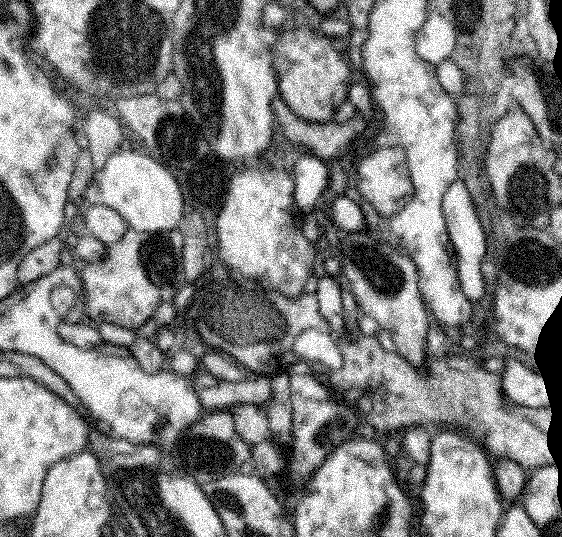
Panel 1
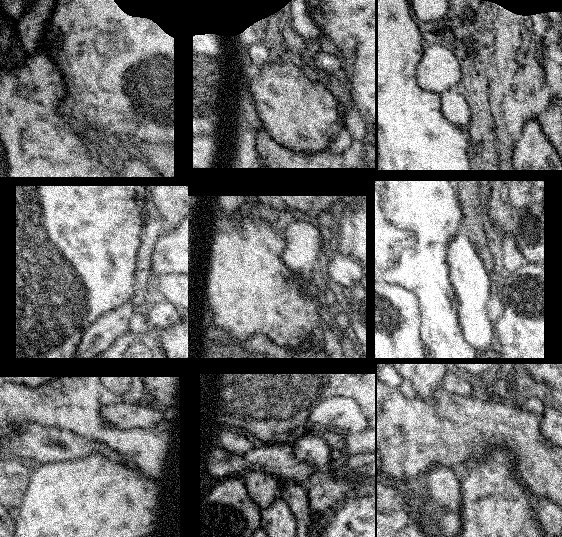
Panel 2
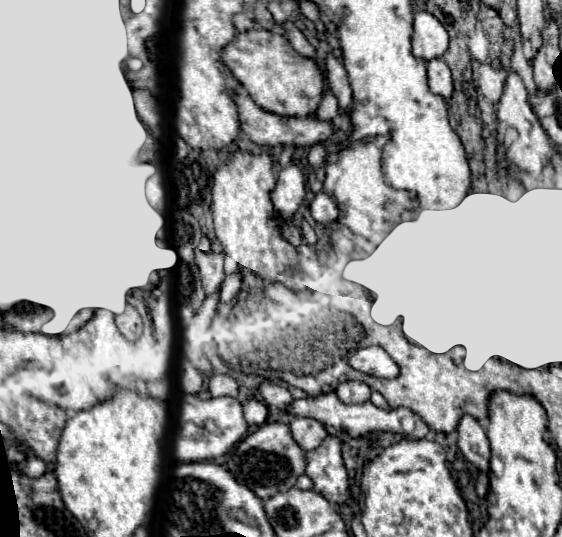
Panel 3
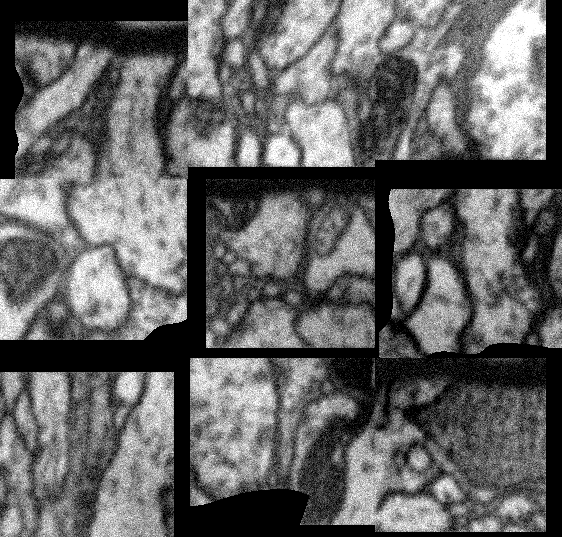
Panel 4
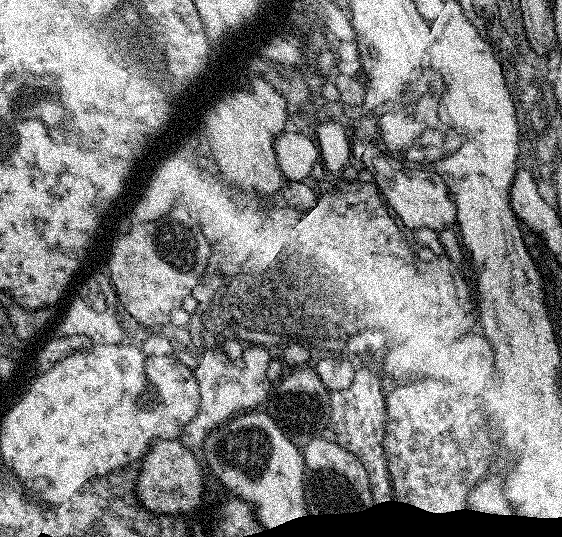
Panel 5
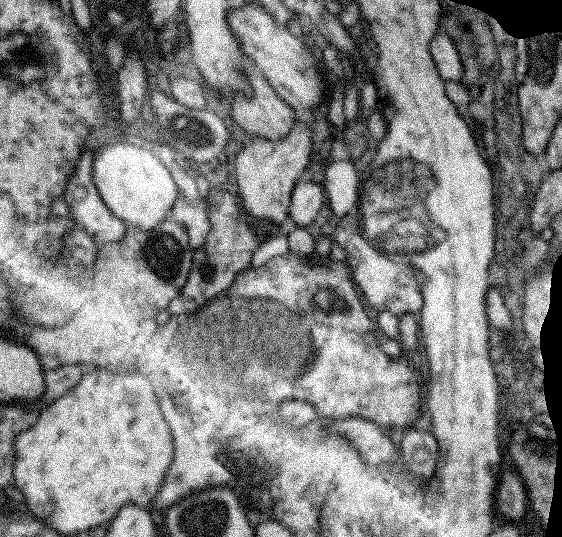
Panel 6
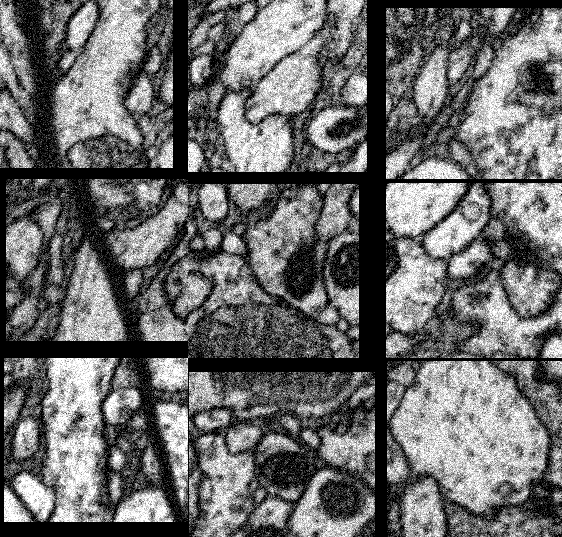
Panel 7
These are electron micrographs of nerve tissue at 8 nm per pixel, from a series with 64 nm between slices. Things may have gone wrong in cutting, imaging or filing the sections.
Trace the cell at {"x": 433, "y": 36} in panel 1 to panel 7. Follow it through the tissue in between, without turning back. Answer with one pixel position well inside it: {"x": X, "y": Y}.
{"x": 80, "y": 26}

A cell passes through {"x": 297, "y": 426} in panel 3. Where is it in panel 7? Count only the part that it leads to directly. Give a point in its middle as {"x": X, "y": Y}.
{"x": 242, "y": 436}

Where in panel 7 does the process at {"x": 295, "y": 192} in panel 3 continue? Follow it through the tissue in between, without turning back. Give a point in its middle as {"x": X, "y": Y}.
{"x": 213, "y": 206}

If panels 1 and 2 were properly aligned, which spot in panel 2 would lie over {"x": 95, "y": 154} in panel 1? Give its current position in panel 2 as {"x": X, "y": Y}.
{"x": 168, "y": 222}

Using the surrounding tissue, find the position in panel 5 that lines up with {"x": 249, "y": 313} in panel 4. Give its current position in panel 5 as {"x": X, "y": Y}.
{"x": 183, "y": 368}

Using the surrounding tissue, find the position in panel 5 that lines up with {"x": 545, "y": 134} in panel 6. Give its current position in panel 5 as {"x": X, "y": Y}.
{"x": 550, "y": 22}

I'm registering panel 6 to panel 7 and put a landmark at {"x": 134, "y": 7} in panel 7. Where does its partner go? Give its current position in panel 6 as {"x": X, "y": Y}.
{"x": 393, "y": 31}

